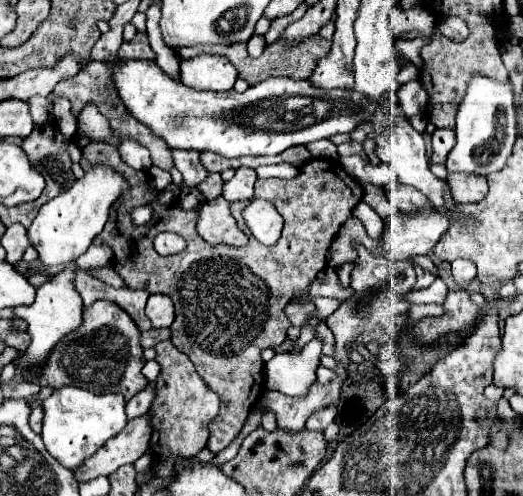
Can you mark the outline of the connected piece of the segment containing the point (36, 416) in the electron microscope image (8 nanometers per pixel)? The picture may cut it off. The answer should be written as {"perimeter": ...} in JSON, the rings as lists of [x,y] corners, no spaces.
{"perimeter":[[[41,401],[31,403],[31,417],[29,417],[29,427],[39,433],[41,431],[41,421],[43,421],[43,409],[41,409]]]}

